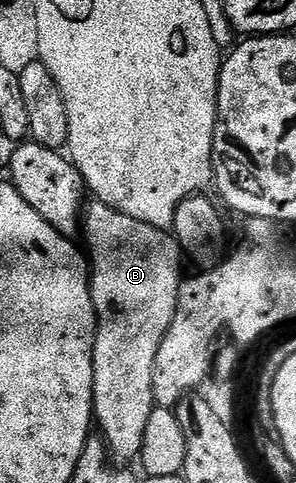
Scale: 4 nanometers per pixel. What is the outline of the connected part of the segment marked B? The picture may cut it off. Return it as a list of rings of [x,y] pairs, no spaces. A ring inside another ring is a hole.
[[[100,200],[87,204],[84,209],[84,233],[86,229],[85,252],[88,254],[90,262],[90,290],[92,291],[92,303],[94,304],[94,314],[98,316],[98,333],[94,336],[94,421],[102,430],[100,436],[110,450],[110,456],[115,462],[130,463],[139,456],[144,443],[144,431],[148,428],[148,415],[156,408],[154,396],[152,395],[152,375],[156,367],[156,355],[160,351],[160,343],[164,343],[164,335],[168,335],[168,327],[172,327],[172,319],[176,315],[176,303],[180,295],[180,287],[184,280],[182,273],[182,261],[184,254],[181,245],[167,230],[157,229],[148,223],[140,223],[140,219],[132,219],[132,215],[124,215],[112,207],[108,207]]]

